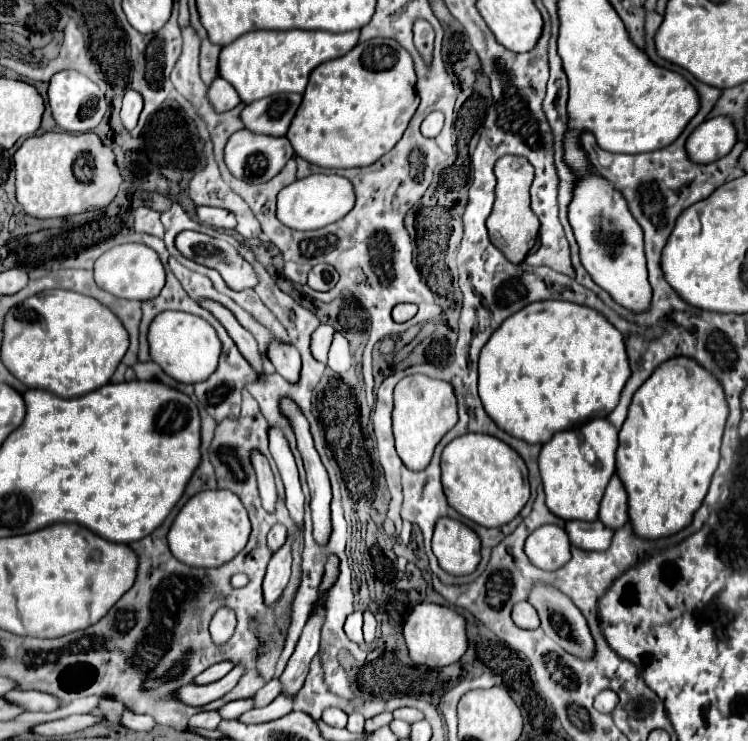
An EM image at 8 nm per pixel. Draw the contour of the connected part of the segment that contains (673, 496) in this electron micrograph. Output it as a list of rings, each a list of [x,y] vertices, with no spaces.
[[[675,357],[675,359],[669,359],[667,363],[661,363],[653,375],[649,377],[649,381],[645,381],[637,393],[633,395],[633,401],[631,401],[631,407],[629,407],[629,415],[619,431],[619,449],[617,449],[617,473],[621,475],[621,481],[625,481],[625,489],[627,489],[627,495],[629,495],[629,521],[633,525],[633,531],[643,537],[643,539],[657,539],[657,537],[665,537],[665,535],[673,535],[681,529],[685,529],[691,519],[693,519],[693,513],[701,507],[703,499],[705,499],[705,493],[709,489],[709,483],[711,483],[711,477],[717,469],[717,463],[719,463],[719,447],[721,447],[721,437],[723,437],[723,429],[725,429],[725,421],[727,421],[727,401],[725,401],[725,391],[721,389],[721,383],[713,377],[713,373],[705,371],[701,365],[697,365],[691,357]]]

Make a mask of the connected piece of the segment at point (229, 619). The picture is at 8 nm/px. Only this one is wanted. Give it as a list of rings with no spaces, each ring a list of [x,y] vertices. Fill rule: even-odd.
[[[229,607],[217,609],[217,613],[215,613],[213,619],[211,619],[211,627],[209,627],[213,641],[215,641],[217,645],[225,643],[225,641],[233,635],[235,625],[237,625],[237,617],[235,617],[235,613],[233,613]]]

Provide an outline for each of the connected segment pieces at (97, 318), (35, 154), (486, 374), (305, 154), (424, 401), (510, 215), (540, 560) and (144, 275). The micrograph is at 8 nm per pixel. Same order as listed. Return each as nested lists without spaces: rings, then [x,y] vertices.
[[[55,289],[47,295],[33,295],[25,299],[19,307],[13,307],[5,317],[3,331],[5,337],[1,347],[1,359],[5,367],[27,387],[45,389],[65,399],[81,397],[107,385],[129,347],[127,331],[109,307],[101,305],[93,297],[63,289]]]
[[[43,133],[23,141],[23,145],[15,151],[15,169],[17,169],[17,201],[23,211],[31,217],[47,219],[47,217],[69,217],[85,211],[95,211],[107,207],[121,183],[123,177],[115,163],[115,153],[103,145],[99,135],[95,133]]]
[[[539,301],[507,317],[491,335],[479,357],[479,397],[489,417],[509,435],[527,443],[547,443],[553,433],[589,419],[607,417],[629,379],[623,335],[601,313],[569,301]]]
[[[373,39],[367,43],[359,43],[347,55],[333,59],[329,63],[313,69],[309,77],[309,85],[303,95],[301,109],[297,111],[287,137],[295,149],[295,153],[309,163],[329,167],[329,169],[345,169],[345,167],[367,167],[373,161],[381,159],[387,151],[395,147],[395,143],[403,137],[411,117],[417,109],[415,97],[415,67],[411,55],[393,39]]]
[[[409,375],[397,383],[395,409],[393,409],[393,433],[395,433],[397,453],[409,469],[413,471],[425,469],[433,457],[435,445],[449,429],[455,427],[457,421],[459,421],[457,397],[451,383],[441,379],[431,379],[427,375]]]
[[[505,155],[495,165],[495,177],[497,177],[497,199],[493,205],[493,211],[487,219],[487,231],[489,241],[515,265],[523,263],[531,247],[535,245],[537,233],[539,233],[539,219],[531,211],[529,203],[529,187],[533,181],[533,165],[525,157]]]
[[[541,525],[527,537],[525,553],[535,567],[555,571],[571,559],[569,547],[569,537],[563,527]]]
[[[125,243],[105,251],[95,261],[95,283],[115,297],[147,301],[157,297],[157,293],[161,293],[165,285],[165,269],[159,255],[151,247],[141,243]]]

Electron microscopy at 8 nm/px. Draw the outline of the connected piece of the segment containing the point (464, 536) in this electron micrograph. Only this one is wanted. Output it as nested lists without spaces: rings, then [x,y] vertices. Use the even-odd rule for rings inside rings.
[[[441,517],[441,521],[437,521],[433,531],[433,553],[447,573],[473,573],[481,561],[479,547],[477,533],[461,521],[451,517]]]

